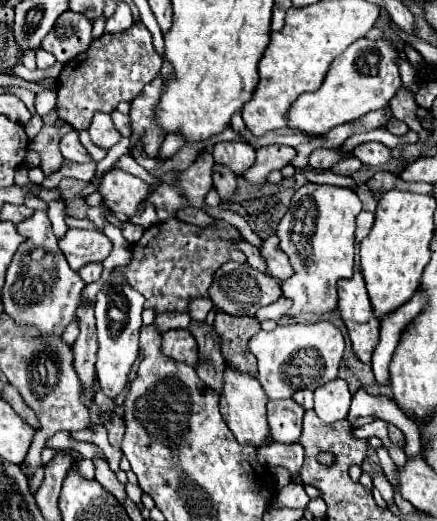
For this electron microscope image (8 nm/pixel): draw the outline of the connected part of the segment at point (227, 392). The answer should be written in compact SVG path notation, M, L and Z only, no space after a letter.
M227 368L225 388L223 388L223 394L219 400L219 410L239 444L249 444L253 448L261 448L271 442L271 430L267 424L267 408L265 408L267 402L269 402L269 398L263 392L259 380Z

